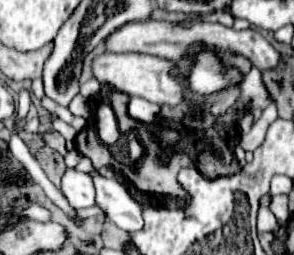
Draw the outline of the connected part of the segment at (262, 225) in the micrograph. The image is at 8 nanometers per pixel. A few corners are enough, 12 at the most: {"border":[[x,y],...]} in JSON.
{"border":[[271,193],[261,197],[257,217],[259,231],[273,231],[275,215],[269,211]]}

